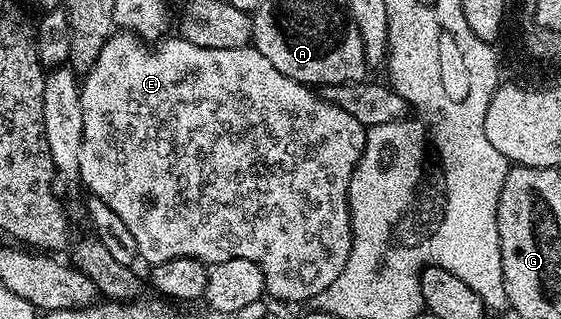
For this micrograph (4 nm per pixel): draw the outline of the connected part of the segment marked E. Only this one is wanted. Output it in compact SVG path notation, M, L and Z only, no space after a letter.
M123 31L118 35L112 35L107 38L107 41L104 43L104 49L86 74L85 80L81 85L83 94L83 146L81 147L79 175L82 184L87 184L94 196L99 197L113 211L117 211L117 219L121 219L121 223L125 223L125 227L129 227L133 239L137 239L137 251L144 262L147 260L146 264L148 266L165 263L169 259L181 259L182 257L195 257L196 260L204 263L218 263L228 261L229 259L249 259L253 263L257 263L257 267L263 272L263 283L266 292L268 294L272 293L277 300L307 301L310 297L311 300L318 298L319 294L331 286L333 279L337 279L341 275L341 271L351 254L351 208L347 205L347 188L367 142L368 130L365 126L357 119L353 119L353 115L341 111L341 107L331 105L323 100L318 92L312 91L308 86L302 85L299 81L294 81L285 75L281 75L281 71L277 71L277 67L273 67L273 63L269 63L269 59L265 59L265 55L261 55L258 49L254 47L246 49L210 49L209 47L197 47L193 43L182 39L176 39L176 41L169 39L163 43L165 45L160 44L158 47L148 47L140 41L138 36L132 35L130 32Z

